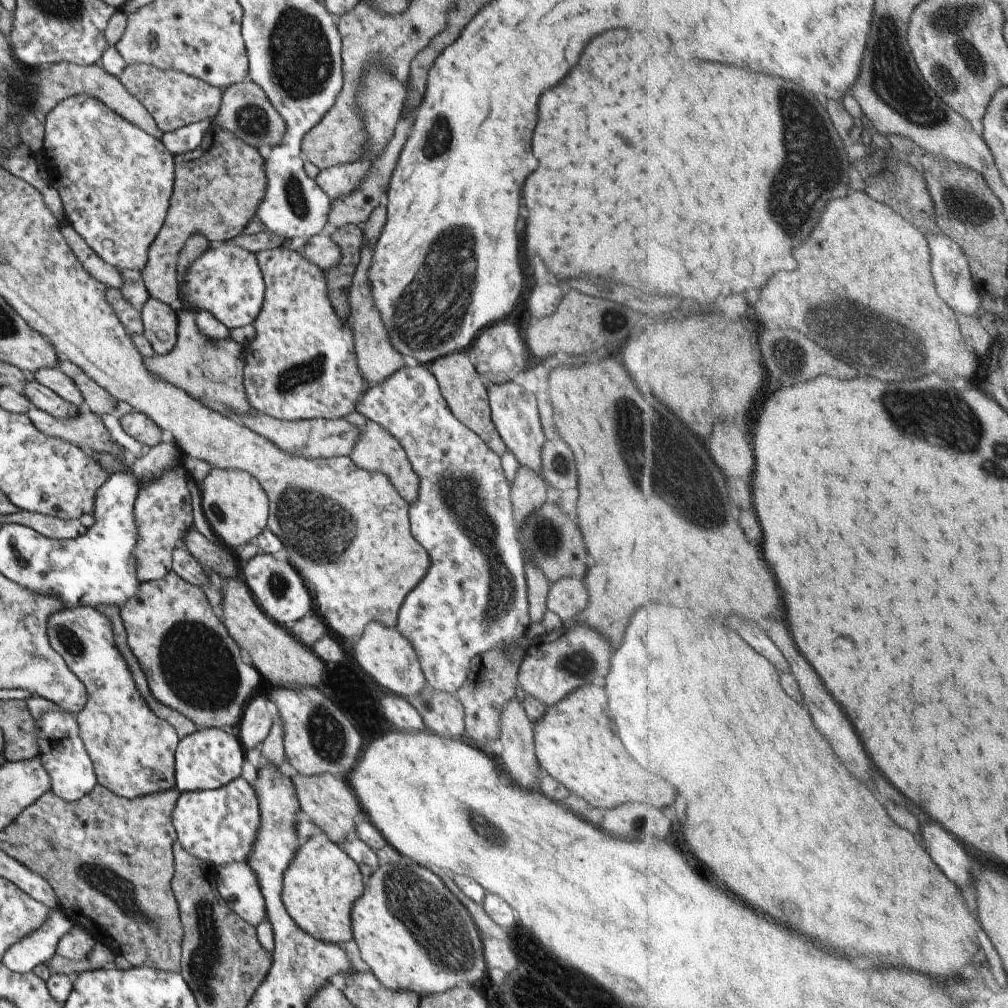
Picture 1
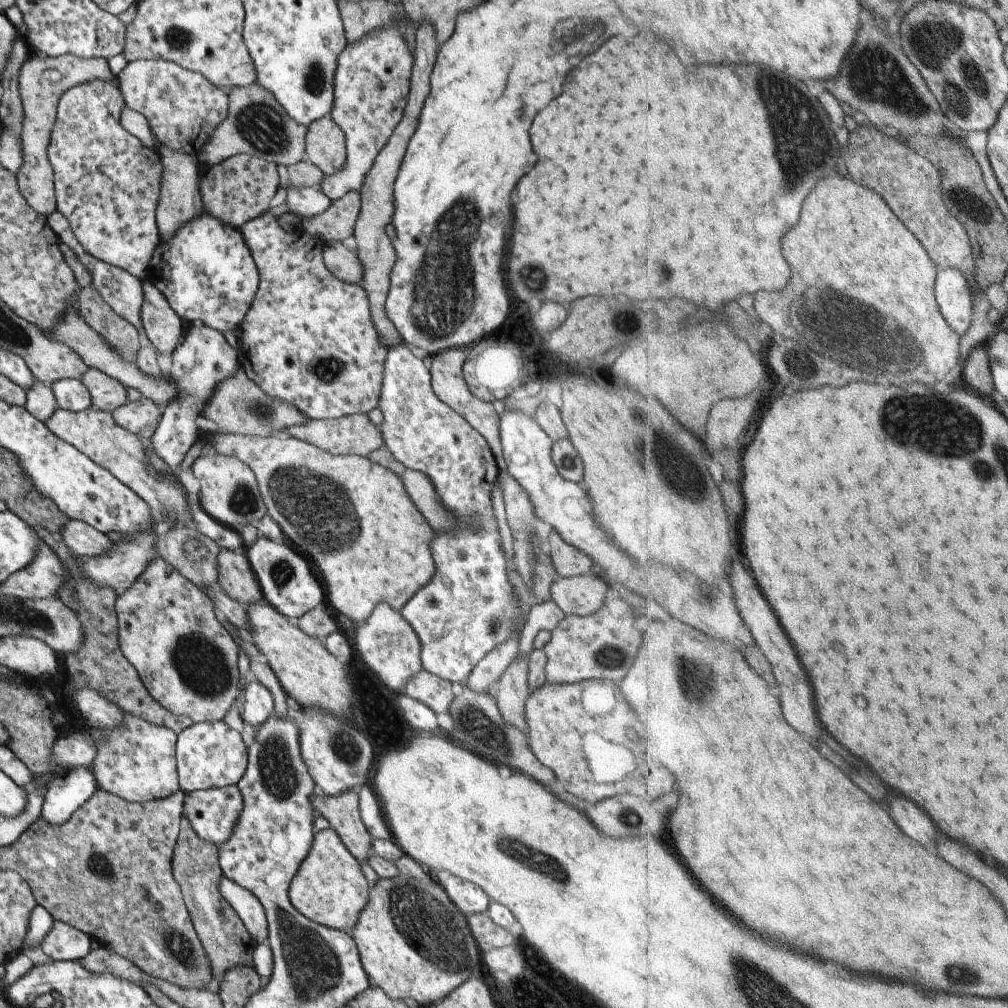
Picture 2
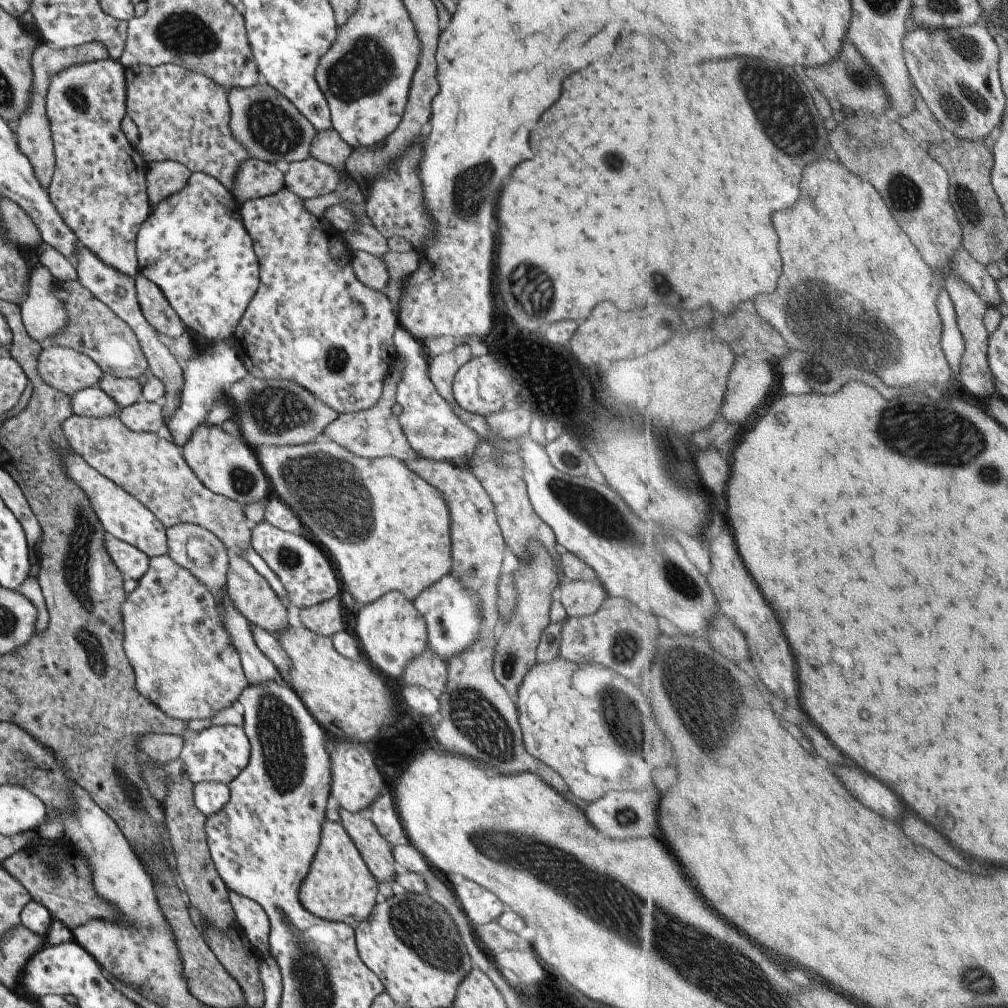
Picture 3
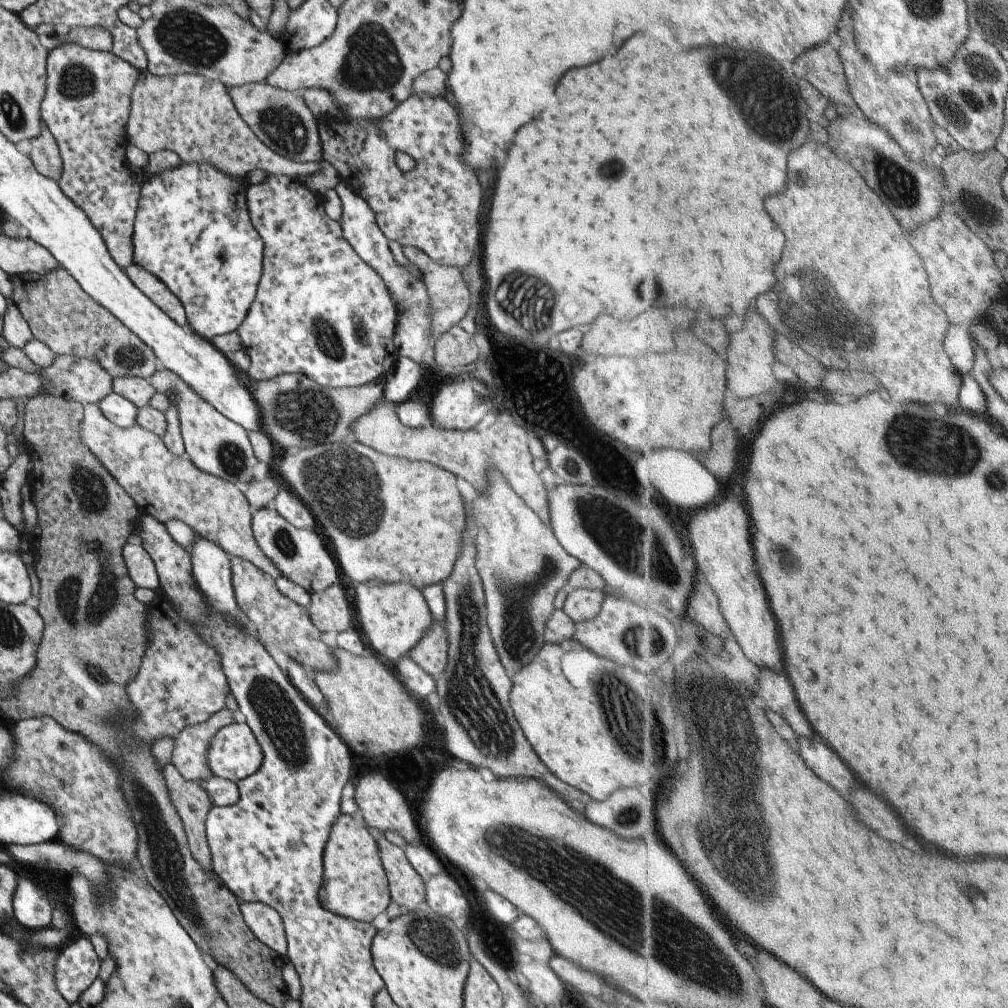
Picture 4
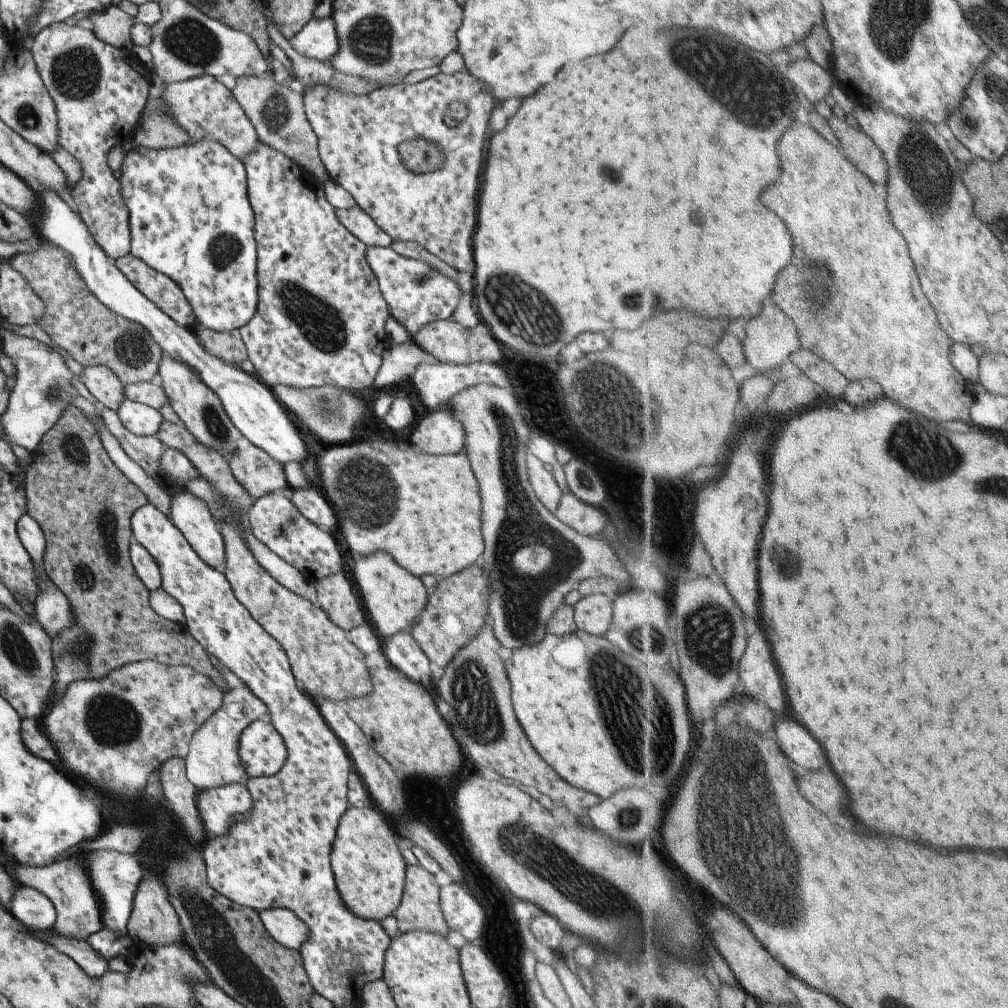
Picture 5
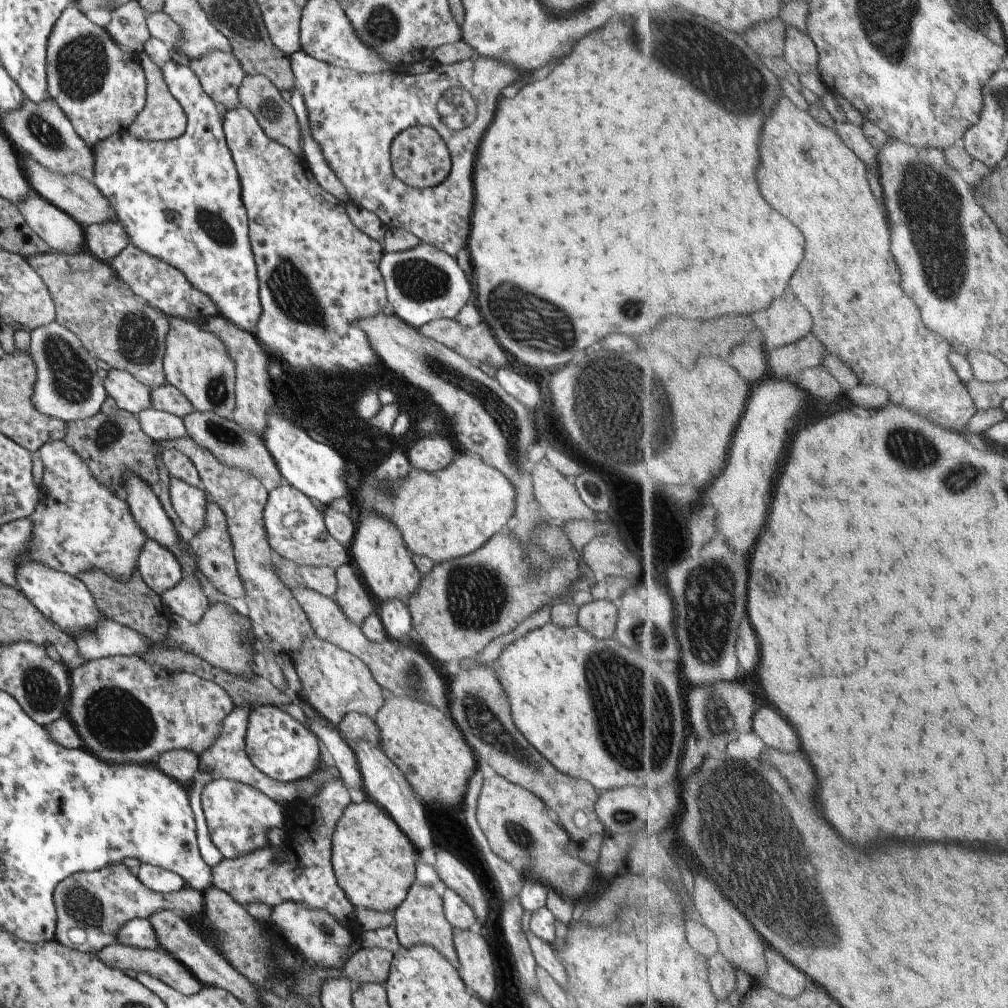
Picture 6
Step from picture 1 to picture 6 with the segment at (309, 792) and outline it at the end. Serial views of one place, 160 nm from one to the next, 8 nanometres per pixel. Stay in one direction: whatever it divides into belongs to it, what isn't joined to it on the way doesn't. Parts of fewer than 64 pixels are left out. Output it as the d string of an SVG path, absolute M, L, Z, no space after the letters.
M414 882L414 884L407 889L407 894L403 902L392 912L392 927L403 949L408 949L415 945L427 945L434 948L437 952L440 952L449 961L449 964L457 966L458 958L452 943L452 926L445 920L439 891L440 889L424 887Z

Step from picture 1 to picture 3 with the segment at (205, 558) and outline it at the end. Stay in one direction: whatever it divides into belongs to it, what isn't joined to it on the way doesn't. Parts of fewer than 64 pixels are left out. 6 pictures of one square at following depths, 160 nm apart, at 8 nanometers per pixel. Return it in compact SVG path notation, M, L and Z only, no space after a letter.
M233 554L228 557L226 568L226 591L235 608L250 622L251 625L259 627L270 635L277 637L286 627L287 611L282 602L275 596L262 576L243 558Z

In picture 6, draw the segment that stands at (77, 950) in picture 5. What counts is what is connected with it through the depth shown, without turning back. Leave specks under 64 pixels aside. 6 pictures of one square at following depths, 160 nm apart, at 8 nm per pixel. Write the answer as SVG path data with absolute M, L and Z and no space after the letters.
M115 943L103 947L95 956L103 964L123 972L127 968L136 973L145 972L183 996L195 994L204 987L182 963L161 948L140 949Z

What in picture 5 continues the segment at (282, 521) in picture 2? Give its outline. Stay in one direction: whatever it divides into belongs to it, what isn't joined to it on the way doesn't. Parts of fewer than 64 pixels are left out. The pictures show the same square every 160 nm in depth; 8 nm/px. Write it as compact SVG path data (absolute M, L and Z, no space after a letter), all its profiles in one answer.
M381 439L353 440L355 442L341 444L341 448L329 448L319 456L321 484L317 485L337 516L339 532L353 559L383 550L391 554L401 568L417 578L421 575L436 578L453 576L475 563L484 547L481 538L482 504L480 486L467 457L463 453L428 455L407 442L391 447Z

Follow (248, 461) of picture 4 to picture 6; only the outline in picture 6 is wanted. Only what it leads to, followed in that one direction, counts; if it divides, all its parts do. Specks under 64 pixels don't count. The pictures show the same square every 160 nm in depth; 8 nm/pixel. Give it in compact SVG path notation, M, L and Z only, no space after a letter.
M168 317L167 320L169 328L164 336L162 360L166 384L182 392L191 401L195 411L213 411L219 416L231 418L234 407L235 361L224 342L215 333L202 329L195 321L179 317Z

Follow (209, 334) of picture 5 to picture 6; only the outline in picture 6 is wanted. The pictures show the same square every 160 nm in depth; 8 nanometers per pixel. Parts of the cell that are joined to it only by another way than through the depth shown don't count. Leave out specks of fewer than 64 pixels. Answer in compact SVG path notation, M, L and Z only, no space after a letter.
M217 314L207 319L200 327L215 333L220 338L220 341L224 342L228 353L235 361L234 407L232 408L231 418L240 427L253 429L259 433L265 426L266 413L269 410L269 406L271 406L271 394L269 394L270 379L267 373L267 366L273 360L271 360L268 352L259 344L259 341L252 333L241 330L224 316Z

